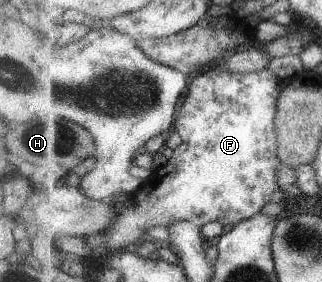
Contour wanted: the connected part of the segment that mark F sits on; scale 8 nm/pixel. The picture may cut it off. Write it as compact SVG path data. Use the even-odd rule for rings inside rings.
M215 68L196 75L188 96L184 98L183 107L179 110L176 125L183 144L174 150L169 161L155 167L154 176L142 192L132 196L130 202L112 202L118 209L114 228L109 233L87 237L94 246L93 260L99 263L111 251L135 249L145 239L150 239L147 230L152 226L170 228L171 224L185 220L201 227L213 221L223 226L237 226L258 216L269 202L284 205L285 192L277 182L277 166L281 161L278 152L278 105L286 82L268 69L255 73L231 73Z

